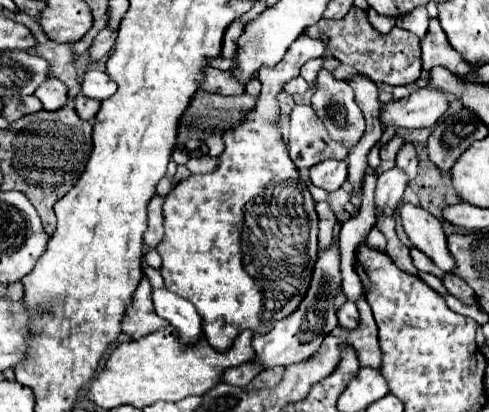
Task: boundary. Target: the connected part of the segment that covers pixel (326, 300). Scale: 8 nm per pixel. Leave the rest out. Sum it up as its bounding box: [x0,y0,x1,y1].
[252,240,342,368]

